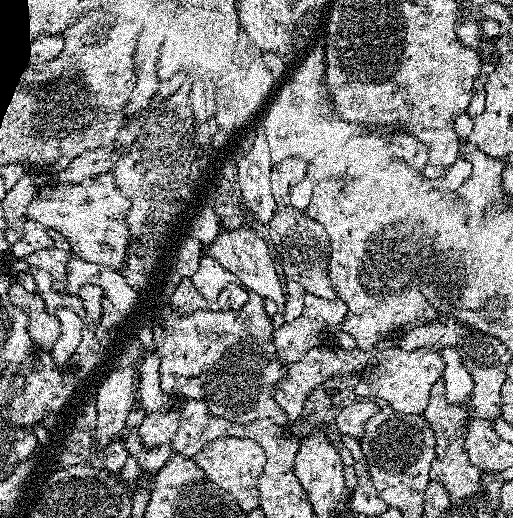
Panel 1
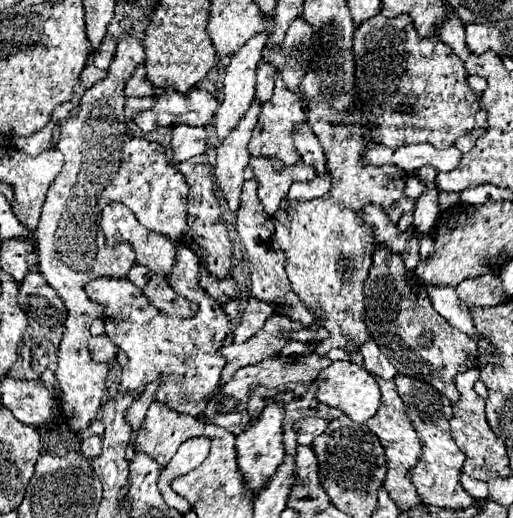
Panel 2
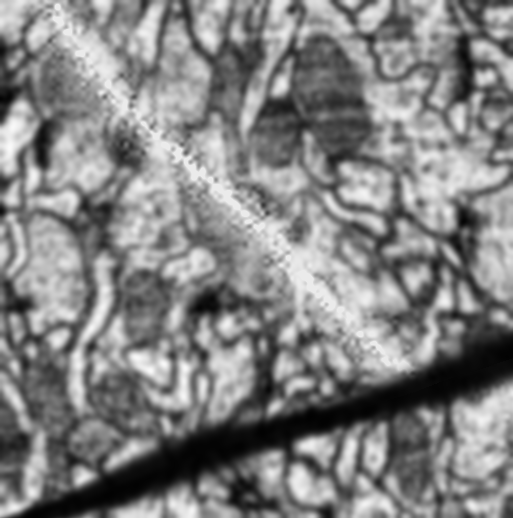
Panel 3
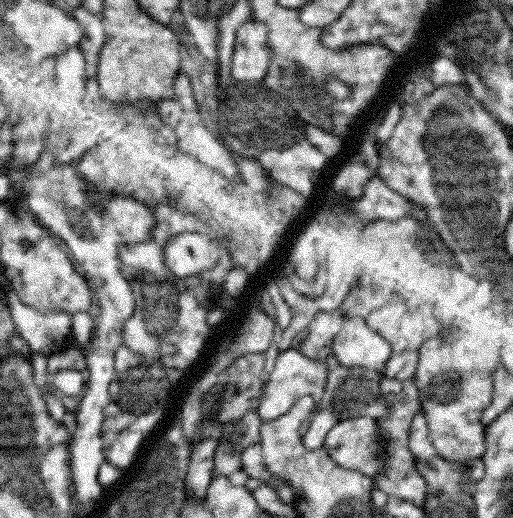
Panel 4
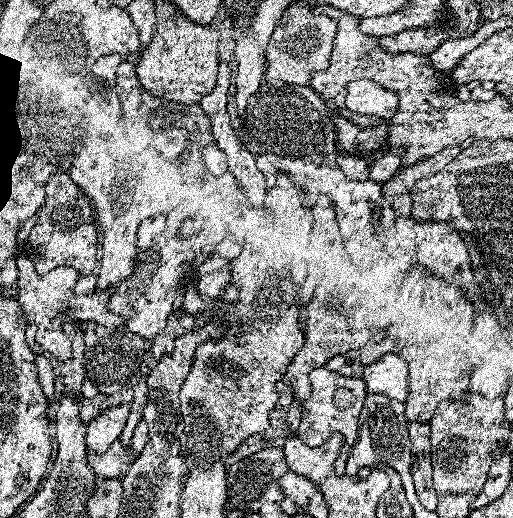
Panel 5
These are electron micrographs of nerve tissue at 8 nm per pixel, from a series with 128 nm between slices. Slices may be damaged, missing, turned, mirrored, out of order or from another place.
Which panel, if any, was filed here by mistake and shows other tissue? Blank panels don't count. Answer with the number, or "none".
none

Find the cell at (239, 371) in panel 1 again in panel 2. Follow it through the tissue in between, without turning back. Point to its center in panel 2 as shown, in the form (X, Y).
(183, 354)

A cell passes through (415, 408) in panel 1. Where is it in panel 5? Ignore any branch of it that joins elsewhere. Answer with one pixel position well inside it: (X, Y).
(390, 376)

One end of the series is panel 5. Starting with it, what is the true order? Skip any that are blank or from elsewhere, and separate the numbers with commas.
5, 4, 3, 2, 1

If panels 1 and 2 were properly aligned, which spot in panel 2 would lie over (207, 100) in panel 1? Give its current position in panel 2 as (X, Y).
(143, 93)

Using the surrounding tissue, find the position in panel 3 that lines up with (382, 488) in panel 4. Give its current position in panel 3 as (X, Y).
(410, 508)

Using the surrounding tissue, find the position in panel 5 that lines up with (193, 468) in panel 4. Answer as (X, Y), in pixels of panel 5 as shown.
(207, 486)

